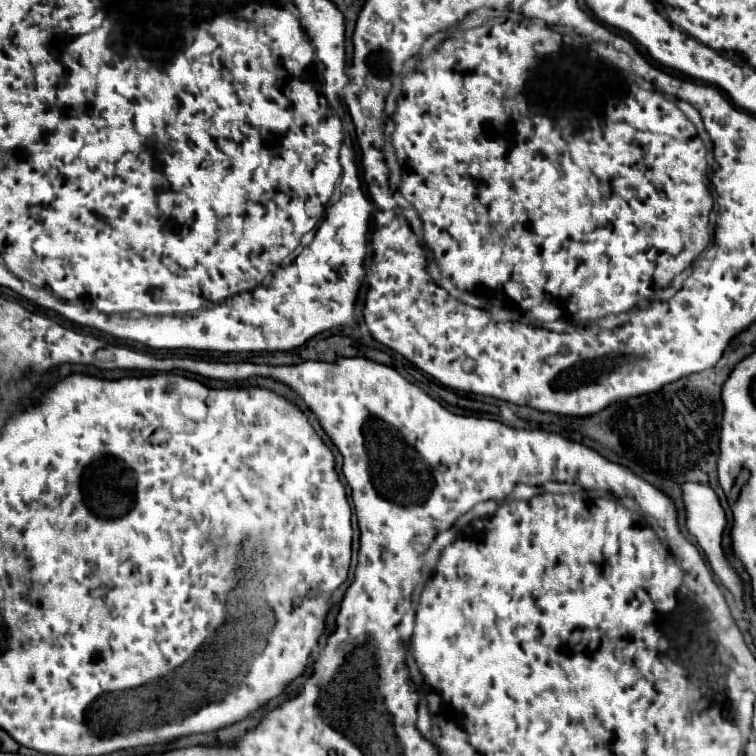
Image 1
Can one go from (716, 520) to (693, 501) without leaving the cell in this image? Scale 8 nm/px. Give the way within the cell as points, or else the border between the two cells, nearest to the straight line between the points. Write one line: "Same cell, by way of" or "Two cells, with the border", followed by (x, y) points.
Same cell, by way of (708, 505)

